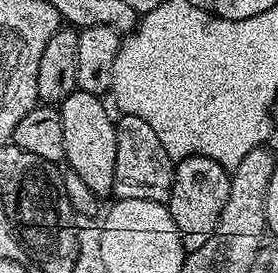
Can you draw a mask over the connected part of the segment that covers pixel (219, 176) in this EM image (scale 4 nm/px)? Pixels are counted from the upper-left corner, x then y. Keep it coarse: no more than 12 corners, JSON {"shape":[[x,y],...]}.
{"shape":[[207,157],[175,164],[168,206],[186,253],[204,247],[231,174]]}

